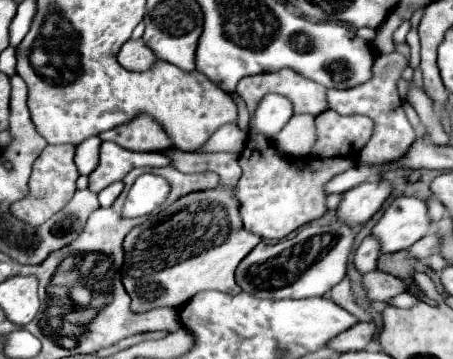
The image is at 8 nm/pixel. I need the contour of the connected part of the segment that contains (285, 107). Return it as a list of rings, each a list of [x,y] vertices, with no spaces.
[[[268,94],[259,103],[247,132],[264,133],[274,139],[278,131],[290,121],[290,117],[292,117],[290,101],[278,94]]]

